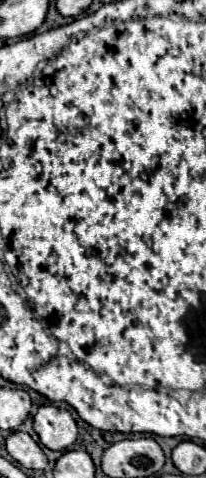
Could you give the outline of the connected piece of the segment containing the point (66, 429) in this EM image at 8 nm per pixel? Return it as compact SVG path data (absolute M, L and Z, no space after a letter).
M43 405L33 417L33 429L39 435L39 441L51 451L63 451L77 439L75 419L67 409L55 405Z

